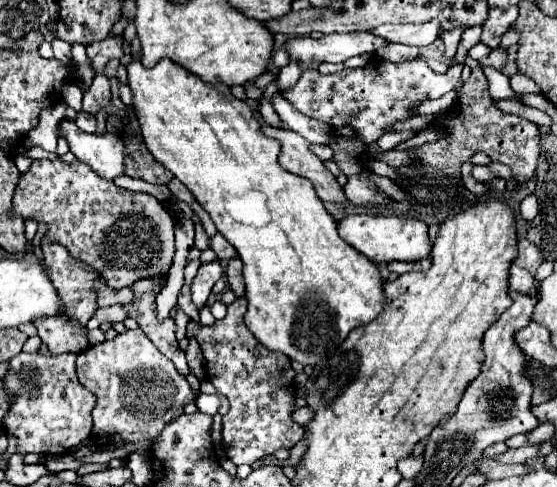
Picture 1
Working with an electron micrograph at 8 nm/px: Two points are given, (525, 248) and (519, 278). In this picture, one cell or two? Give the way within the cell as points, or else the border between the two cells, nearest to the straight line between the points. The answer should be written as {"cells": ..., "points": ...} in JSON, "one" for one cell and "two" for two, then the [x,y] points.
{"cells":"two","points":[[513,264],[526,268],[534,276]]}

